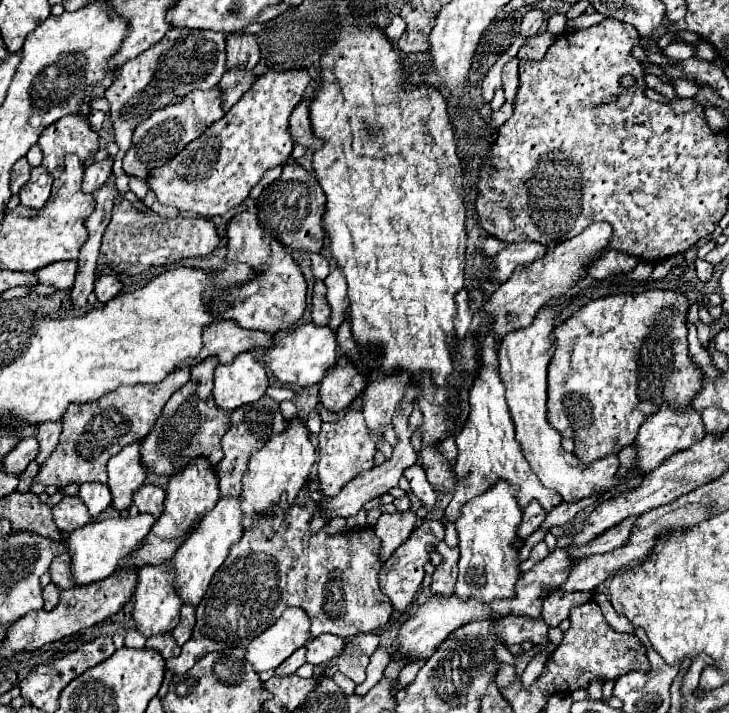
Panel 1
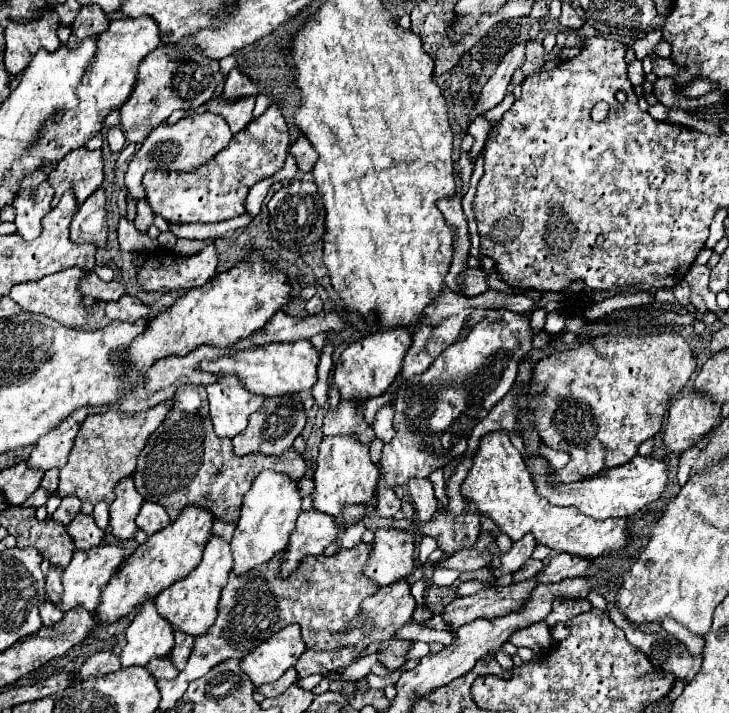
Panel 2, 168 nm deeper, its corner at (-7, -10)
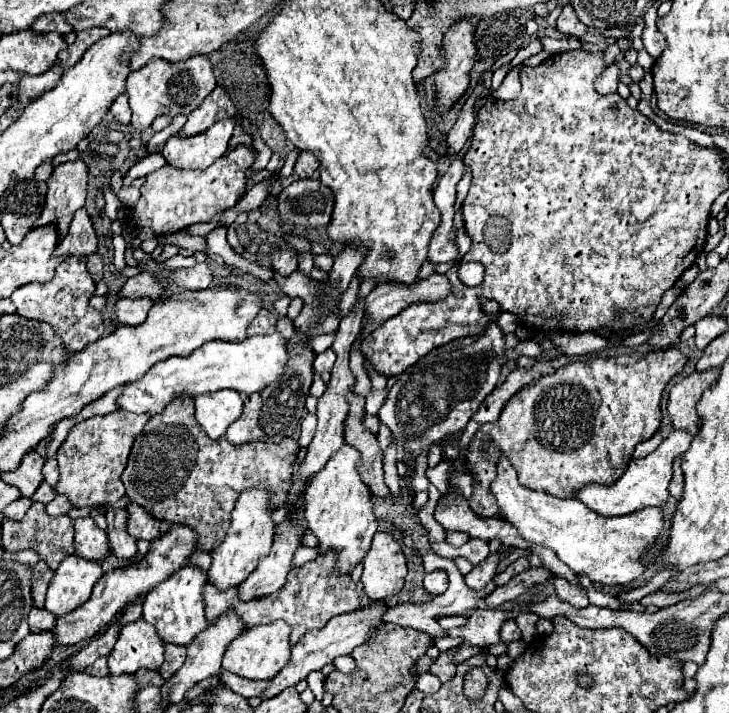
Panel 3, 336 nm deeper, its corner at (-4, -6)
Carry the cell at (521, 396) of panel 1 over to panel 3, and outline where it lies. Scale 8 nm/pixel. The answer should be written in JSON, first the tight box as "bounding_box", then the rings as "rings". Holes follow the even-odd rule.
{"bounding_box":[578,430,694,516],"rings":[[[674,430],[668,438],[662,440],[662,444],[648,454],[646,458],[632,460],[624,472],[624,476],[612,484],[612,486],[600,486],[600,484],[588,484],[578,492],[578,500],[584,502],[590,510],[598,512],[600,516],[626,516],[632,512],[638,512],[646,506],[664,506],[668,500],[668,484],[672,480],[672,462],[678,454],[686,452],[694,436],[690,432]]]}

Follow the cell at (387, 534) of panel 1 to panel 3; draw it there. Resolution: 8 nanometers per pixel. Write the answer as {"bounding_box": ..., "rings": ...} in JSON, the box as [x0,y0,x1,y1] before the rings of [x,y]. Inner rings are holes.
{"bounding_box":[362,532,406,600],"rings":[[[376,532],[364,558],[362,584],[370,600],[386,600],[402,590],[406,578],[406,558],[400,544],[386,532]]]}

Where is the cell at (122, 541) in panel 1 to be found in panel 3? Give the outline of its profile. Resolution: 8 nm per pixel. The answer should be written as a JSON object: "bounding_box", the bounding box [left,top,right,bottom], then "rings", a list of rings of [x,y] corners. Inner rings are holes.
{"bounding_box":[44,554,102,616],"rings":[[[76,554],[68,556],[54,572],[46,592],[44,608],[56,616],[64,616],[78,606],[82,606],[90,594],[92,586],[102,576],[102,568],[98,562],[84,560]]]}

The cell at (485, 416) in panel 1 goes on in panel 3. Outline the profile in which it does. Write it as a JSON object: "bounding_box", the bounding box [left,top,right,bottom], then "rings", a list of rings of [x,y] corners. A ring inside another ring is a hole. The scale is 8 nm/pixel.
{"bounding_box":[492,456,664,586],"rings":[[[506,456],[498,462],[492,494],[496,496],[506,522],[514,524],[522,538],[554,550],[574,572],[584,572],[592,582],[606,586],[624,586],[644,574],[646,564],[642,556],[660,540],[664,526],[664,514],[660,508],[644,508],[634,514],[606,518],[586,508],[580,500],[562,500],[546,492],[524,488]]]}

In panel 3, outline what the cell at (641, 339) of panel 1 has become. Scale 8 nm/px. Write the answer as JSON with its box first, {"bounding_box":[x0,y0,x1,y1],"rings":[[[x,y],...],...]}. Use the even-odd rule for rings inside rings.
{"bounding_box":[464,348,686,518],"rings":[[[668,348],[664,352],[630,354],[592,362],[572,362],[564,368],[558,368],[554,374],[542,376],[540,380],[524,386],[510,398],[510,402],[506,402],[500,418],[494,424],[482,426],[470,442],[464,464],[474,478],[474,490],[468,500],[474,514],[482,518],[502,518],[502,512],[498,512],[498,504],[494,504],[494,496],[490,496],[490,484],[496,476],[496,464],[502,454],[510,458],[522,486],[544,490],[558,498],[572,498],[590,482],[606,486],[614,484],[632,460],[636,444],[648,440],[660,428],[662,390],[668,380],[684,368],[684,364],[686,356],[678,348]],[[486,440],[490,440],[490,444],[488,448],[482,448],[482,442]]]}

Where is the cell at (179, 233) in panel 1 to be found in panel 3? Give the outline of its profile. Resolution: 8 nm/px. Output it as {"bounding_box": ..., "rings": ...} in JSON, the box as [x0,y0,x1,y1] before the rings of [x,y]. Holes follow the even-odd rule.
{"bounding_box":[172,264,212,290],"rings":[[[196,264],[194,268],[180,268],[172,274],[174,282],[186,290],[206,290],[212,282],[212,270],[208,264]]]}

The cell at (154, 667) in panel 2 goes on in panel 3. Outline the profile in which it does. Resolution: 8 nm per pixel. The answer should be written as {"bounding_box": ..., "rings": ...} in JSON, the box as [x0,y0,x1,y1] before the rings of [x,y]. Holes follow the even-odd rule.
{"bounding_box":[136,670,166,688],"rings":[[[138,670],[136,674],[136,680],[138,680],[138,688],[146,688],[146,686],[162,686],[166,680],[158,674],[158,672],[152,672],[152,670]]]}

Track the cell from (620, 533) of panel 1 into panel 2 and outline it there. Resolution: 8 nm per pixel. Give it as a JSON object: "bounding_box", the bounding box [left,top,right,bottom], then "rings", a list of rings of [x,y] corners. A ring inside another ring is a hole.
{"bounding_box":[537,554,595,584],"rings":[[[557,554],[549,560],[549,564],[537,574],[539,582],[549,584],[549,582],[561,582],[565,578],[575,578],[581,576],[585,570],[589,570],[595,562],[581,558],[581,556],[569,556],[569,554]]]}

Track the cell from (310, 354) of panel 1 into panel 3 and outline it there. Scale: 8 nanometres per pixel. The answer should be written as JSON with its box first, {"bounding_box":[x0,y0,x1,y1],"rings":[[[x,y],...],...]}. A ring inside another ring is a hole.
{"bounding_box":[118,332,290,416],"rings":[[[278,332],[246,336],[246,340],[240,342],[206,342],[190,356],[172,356],[164,362],[158,362],[148,370],[148,374],[144,374],[144,378],[126,384],[124,392],[118,396],[118,410],[156,416],[178,396],[194,398],[198,394],[224,388],[236,390],[242,396],[250,396],[272,384],[284,372],[288,358],[290,354],[286,350],[286,340]]]}

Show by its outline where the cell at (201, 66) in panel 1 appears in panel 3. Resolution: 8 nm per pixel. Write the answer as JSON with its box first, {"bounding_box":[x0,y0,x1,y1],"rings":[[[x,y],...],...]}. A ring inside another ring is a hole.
{"bounding_box":[126,56,216,130],"rings":[[[194,56],[184,62],[166,62],[166,60],[150,60],[146,68],[130,72],[126,82],[126,92],[130,96],[132,108],[132,126],[136,130],[144,130],[152,124],[152,120],[160,114],[176,116],[190,114],[200,102],[216,88],[214,74],[210,70],[210,62],[206,56]]]}

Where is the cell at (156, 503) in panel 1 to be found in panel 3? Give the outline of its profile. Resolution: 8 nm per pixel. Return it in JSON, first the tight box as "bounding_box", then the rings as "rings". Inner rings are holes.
{"bounding_box":[126,502,160,542],"rings":[[[132,502],[126,506],[126,512],[128,512],[126,530],[130,536],[134,536],[136,540],[148,540],[148,542],[158,538],[158,528],[160,528],[158,520],[154,520],[148,512],[144,512]]]}

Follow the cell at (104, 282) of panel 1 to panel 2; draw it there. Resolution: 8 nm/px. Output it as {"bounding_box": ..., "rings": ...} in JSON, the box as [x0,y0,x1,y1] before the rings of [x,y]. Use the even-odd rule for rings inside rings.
{"bounding_box":[105,294,149,322],"rings":[[[125,294],[121,300],[107,302],[105,314],[111,320],[131,320],[133,322],[137,318],[149,318],[149,308],[141,300]]]}

